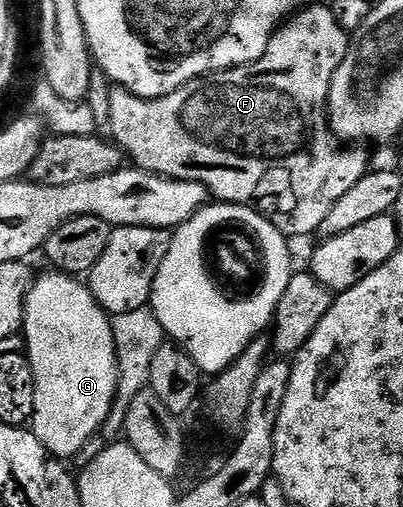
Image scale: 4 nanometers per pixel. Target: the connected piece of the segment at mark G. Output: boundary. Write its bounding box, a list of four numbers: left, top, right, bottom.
[22,270,118,458]

